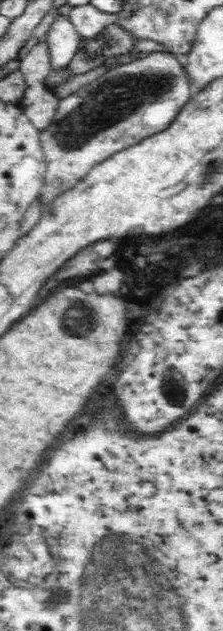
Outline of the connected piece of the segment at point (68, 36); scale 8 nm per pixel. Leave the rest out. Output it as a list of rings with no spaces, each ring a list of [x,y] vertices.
[[[55,17],[54,22],[46,32],[45,42],[49,51],[49,68],[59,71],[74,57],[75,48],[78,46],[76,28],[70,19]]]

